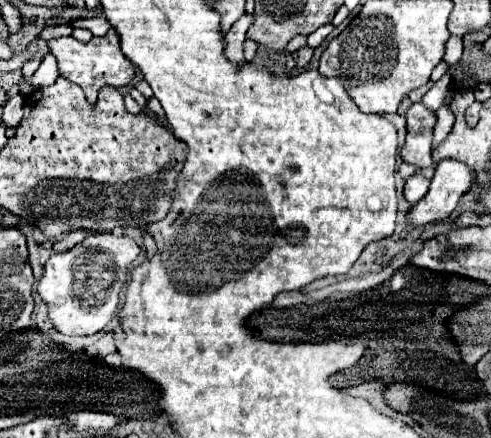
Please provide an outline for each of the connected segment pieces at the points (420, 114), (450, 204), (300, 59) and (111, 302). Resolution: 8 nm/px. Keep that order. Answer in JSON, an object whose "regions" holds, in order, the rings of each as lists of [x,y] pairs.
{"regions":[[[[412,104],[408,114],[408,134],[406,144],[402,146],[402,160],[418,168],[432,166],[432,128],[436,124],[436,112],[424,104]]],[[[442,160],[430,182],[430,192],[408,212],[408,224],[422,226],[446,220],[472,186],[472,172],[458,160]]],[[[308,46],[300,48],[298,52],[294,52],[294,54],[292,54],[292,58],[294,58],[294,62],[296,62],[296,68],[298,68],[298,70],[304,70],[304,68],[310,64],[312,54],[314,54],[314,50],[312,50],[312,48],[308,48]]],[[[90,234],[84,242],[62,254],[52,254],[44,266],[44,276],[36,292],[48,306],[52,326],[66,336],[90,336],[100,332],[118,312],[120,290],[128,280],[128,270],[138,258],[140,246],[118,234]]]]}

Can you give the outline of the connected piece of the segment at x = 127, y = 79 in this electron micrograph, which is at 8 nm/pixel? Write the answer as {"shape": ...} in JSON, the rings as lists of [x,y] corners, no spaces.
{"shape":[[[110,28],[102,38],[92,38],[88,44],[78,42],[72,36],[66,36],[66,38],[50,40],[48,48],[58,58],[60,74],[64,78],[68,78],[70,82],[76,82],[84,90],[90,104],[94,104],[98,90],[102,86],[106,86],[106,84],[114,86],[114,88],[128,86],[136,74],[134,64],[120,50],[120,40],[118,40],[118,34],[114,34],[114,28]]]}

